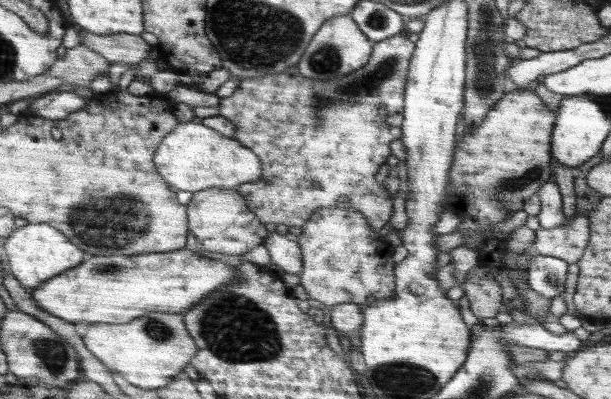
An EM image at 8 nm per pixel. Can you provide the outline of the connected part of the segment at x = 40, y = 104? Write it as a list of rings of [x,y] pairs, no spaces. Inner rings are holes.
[[[54,91],[48,95],[42,95],[29,103],[26,113],[34,114],[44,119],[59,121],[68,117],[71,113],[82,109],[88,99],[78,96],[73,91]]]

